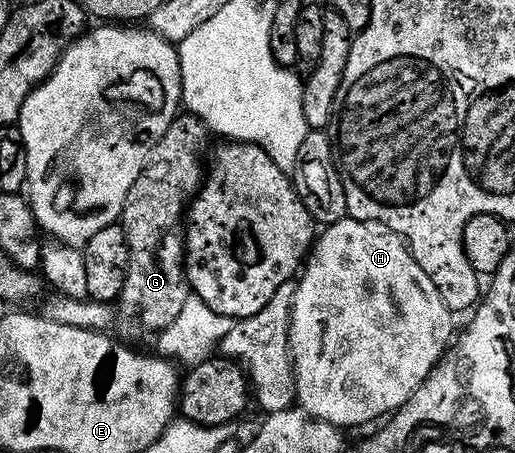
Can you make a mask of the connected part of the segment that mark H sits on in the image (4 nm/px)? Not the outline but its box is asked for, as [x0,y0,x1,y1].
[288,218,454,430]

